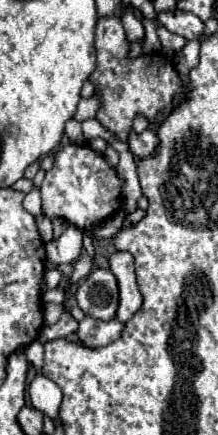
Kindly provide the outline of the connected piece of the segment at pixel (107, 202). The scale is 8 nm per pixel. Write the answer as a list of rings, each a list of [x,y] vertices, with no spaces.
[[[69,143],[61,147],[59,153],[55,153],[55,165],[45,173],[41,185],[43,215],[49,219],[63,217],[81,231],[89,231],[121,209],[123,183],[125,181],[117,175],[115,167],[111,167],[103,155],[95,153],[89,145]]]

